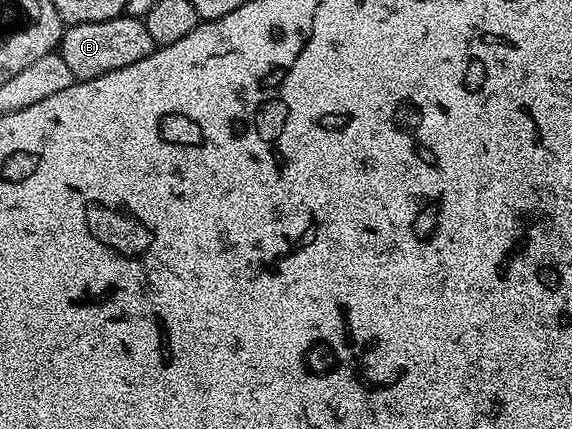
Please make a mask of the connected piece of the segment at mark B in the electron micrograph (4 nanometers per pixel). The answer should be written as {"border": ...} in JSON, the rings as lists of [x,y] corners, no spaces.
{"border":[[[121,16],[110,20],[69,25],[60,36],[58,52],[62,56],[62,60],[66,60],[73,79],[83,80],[106,76],[106,72],[118,72],[118,68],[127,68],[130,64],[138,64],[138,60],[146,60],[146,56],[153,54],[157,48],[156,42],[150,38],[150,32],[146,32],[144,21],[131,16]]]}

